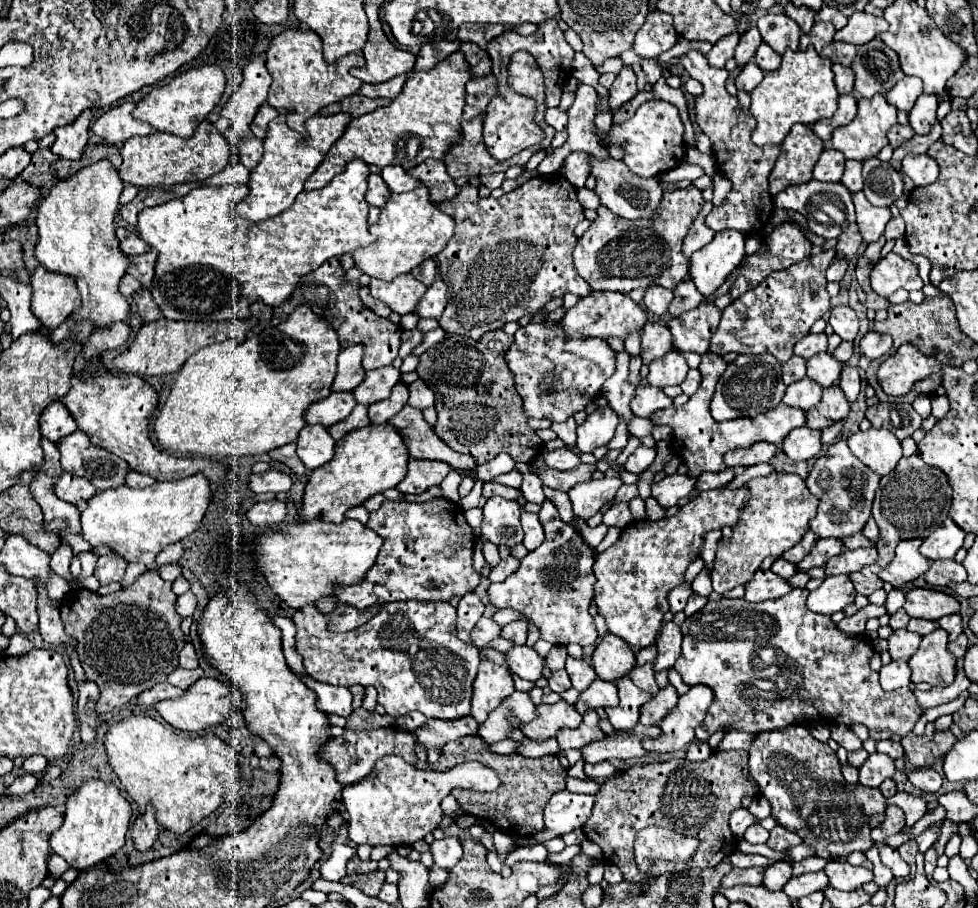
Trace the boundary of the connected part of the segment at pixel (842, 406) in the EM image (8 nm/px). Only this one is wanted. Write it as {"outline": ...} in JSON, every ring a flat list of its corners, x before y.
{"outline":[[838,385,828,387,828,389,824,389,822,401,814,409,806,411,806,427,810,427,810,429,830,427,836,421,846,419,848,411,850,411,850,407,848,407,848,401,846,401,842,389]]}

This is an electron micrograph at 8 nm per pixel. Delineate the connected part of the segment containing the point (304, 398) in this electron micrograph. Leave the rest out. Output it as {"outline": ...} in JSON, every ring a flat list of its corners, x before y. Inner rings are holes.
{"outline":[[300,305,278,327,268,327,244,343,232,345,226,341,208,345,194,353,178,371,170,397,154,421,152,435,172,453,196,453,204,457,262,455,270,449,294,443,306,425,306,409,332,393,340,349,334,327,324,317,318,317,318,313,306,309,306,305]]}

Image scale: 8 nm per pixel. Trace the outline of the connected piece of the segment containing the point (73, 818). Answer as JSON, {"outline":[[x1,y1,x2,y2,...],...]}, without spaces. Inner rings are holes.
{"outline":[[100,779,86,781,68,797,64,823,50,835,50,847,54,849,54,853,64,857,72,869,86,871,124,847,130,817,130,803,112,783]]}

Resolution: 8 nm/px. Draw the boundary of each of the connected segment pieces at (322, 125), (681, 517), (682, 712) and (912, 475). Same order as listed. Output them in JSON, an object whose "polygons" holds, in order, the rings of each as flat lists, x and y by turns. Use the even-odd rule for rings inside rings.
{"polygons":[[[336,113,332,117,314,115,306,121,306,135,292,131,286,125,286,117,280,115,270,123,268,135,264,139,264,155,262,161,250,171,250,193,246,199,234,205,236,215,248,221,266,221,286,211,304,189,306,179,316,171,316,167,324,161,328,149,342,137,348,121,352,117,346,113]],[[746,485,738,489,716,489,716,491,706,491,690,499,690,503,682,505,676,515,664,517,660,521,632,521,626,525,622,531,620,539,606,549,604,553,596,555,594,561,594,575,596,575,596,587,594,587,594,603,598,605,598,613,606,619,608,631,620,639,624,639,634,651,640,651,648,645,654,645,656,633,660,629,662,615,670,611,668,605,668,593,684,583,684,571,688,569,690,561,694,557,700,557,700,547,704,545,704,535,714,531,714,529,724,529,724,527,734,527,738,525,738,513,746,507,746,501,750,501,750,489]],[[694,685,686,695,680,695,672,713,660,721,662,735,656,739,644,739,642,747,652,753,674,753,686,749,696,737,694,729,704,721,714,691,706,685]],[[920,455,902,457,894,473,888,473,880,479,880,487,872,507,872,517,880,529,880,537,876,541,878,571,884,569,894,559,894,549,898,541,928,537,938,525,942,525,942,521,948,517,952,493,953,490,946,475,940,469,926,465,920,459]]]}

